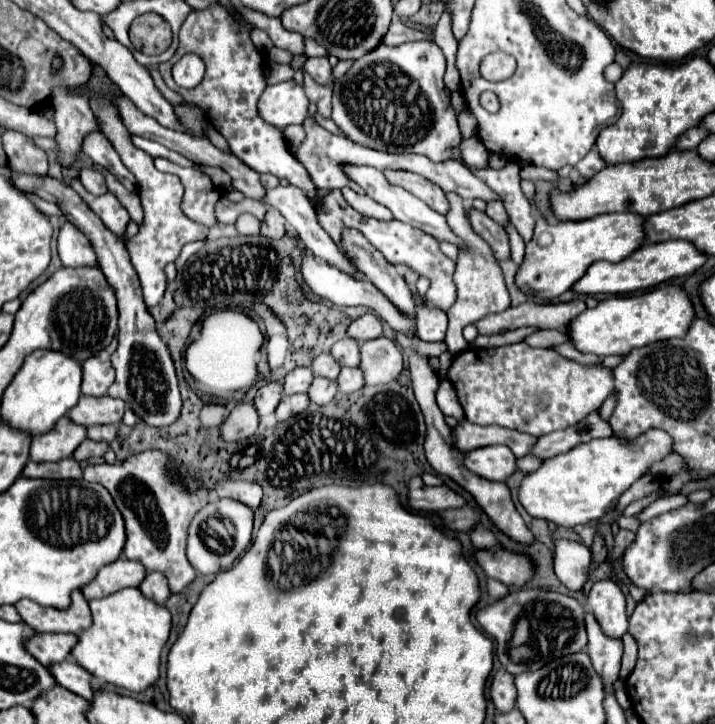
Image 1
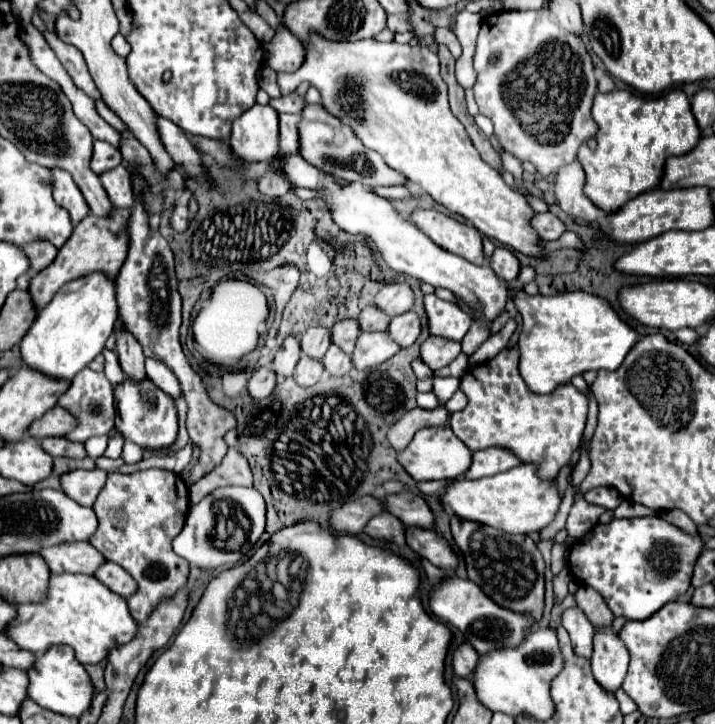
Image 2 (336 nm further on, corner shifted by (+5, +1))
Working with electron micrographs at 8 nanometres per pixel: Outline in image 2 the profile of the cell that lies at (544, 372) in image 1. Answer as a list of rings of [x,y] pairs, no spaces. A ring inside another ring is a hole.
[[[515,347],[499,351],[493,359],[473,365],[461,377],[461,391],[467,395],[467,407],[453,413],[453,433],[471,449],[503,447],[519,457],[521,463],[535,463],[537,477],[553,479],[569,463],[571,453],[577,449],[585,419],[587,397],[571,383],[557,387],[549,395],[535,395],[527,389],[517,371],[519,353]]]

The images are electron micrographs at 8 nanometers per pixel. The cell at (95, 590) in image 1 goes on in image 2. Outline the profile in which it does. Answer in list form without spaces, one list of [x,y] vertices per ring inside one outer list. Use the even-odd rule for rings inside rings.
[[[61,543],[57,547],[45,547],[39,555],[49,565],[51,573],[85,573],[93,575],[105,561],[89,543]]]

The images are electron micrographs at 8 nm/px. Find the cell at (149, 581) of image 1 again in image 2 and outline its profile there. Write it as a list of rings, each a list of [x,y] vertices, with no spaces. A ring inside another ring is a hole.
[[[105,561],[101,563],[101,567],[95,571],[95,577],[105,583],[105,587],[109,587],[111,591],[115,591],[121,597],[129,597],[137,591],[137,583],[133,577],[127,575],[127,571],[123,567],[119,567],[117,563]]]

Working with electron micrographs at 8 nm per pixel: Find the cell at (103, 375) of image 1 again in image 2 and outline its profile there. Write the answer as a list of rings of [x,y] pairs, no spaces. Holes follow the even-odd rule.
[[[83,369],[81,373],[75,375],[73,385],[61,395],[59,403],[63,409],[67,409],[75,419],[77,427],[65,435],[65,439],[75,441],[75,443],[85,443],[89,437],[95,435],[109,435],[109,431],[115,427],[115,397],[113,397],[113,387],[109,385],[107,377],[103,373],[95,373],[91,369]]]

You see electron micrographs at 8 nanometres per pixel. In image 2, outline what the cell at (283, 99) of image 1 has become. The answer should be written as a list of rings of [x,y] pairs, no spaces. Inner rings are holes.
[[[253,105],[233,123],[229,145],[243,163],[271,159],[279,149],[279,113],[269,105]]]

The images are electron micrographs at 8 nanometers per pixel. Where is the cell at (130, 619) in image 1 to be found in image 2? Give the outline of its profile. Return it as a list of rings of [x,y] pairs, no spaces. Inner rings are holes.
[[[53,575],[49,579],[47,597],[37,603],[17,603],[17,615],[5,627],[5,635],[13,639],[21,649],[39,655],[51,645],[71,645],[77,661],[99,663],[117,643],[127,643],[135,637],[137,623],[133,621],[127,601],[121,595],[109,591],[101,581],[91,575]]]

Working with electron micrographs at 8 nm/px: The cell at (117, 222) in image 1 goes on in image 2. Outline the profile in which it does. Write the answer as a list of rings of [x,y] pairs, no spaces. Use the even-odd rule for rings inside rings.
[[[123,165],[101,173],[101,183],[103,183],[113,207],[133,207],[133,203],[135,203],[133,185],[129,179],[129,171]]]

